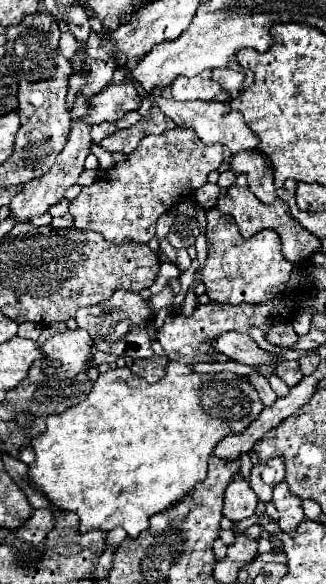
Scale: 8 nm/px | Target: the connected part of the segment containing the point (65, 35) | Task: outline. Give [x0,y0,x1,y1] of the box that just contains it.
[61,31,75,59]

